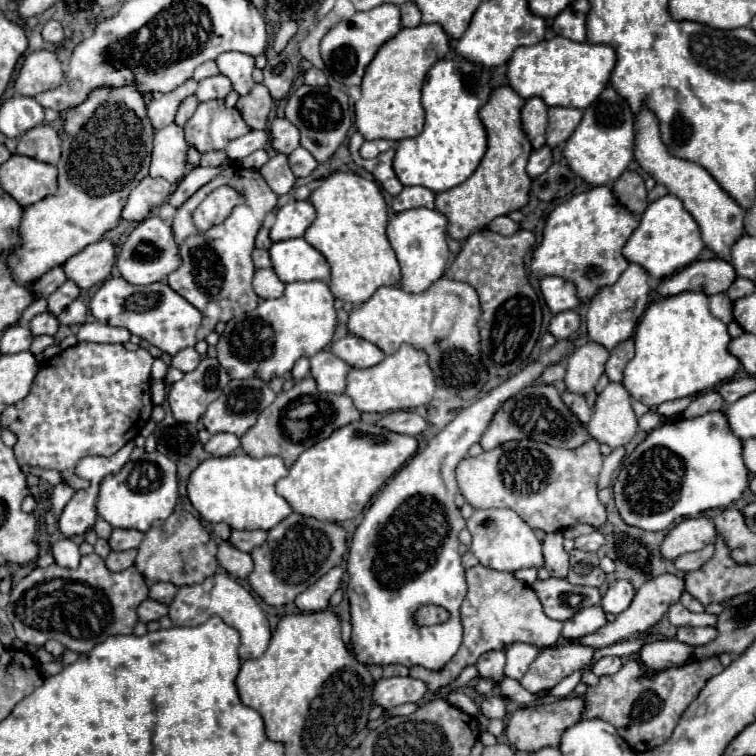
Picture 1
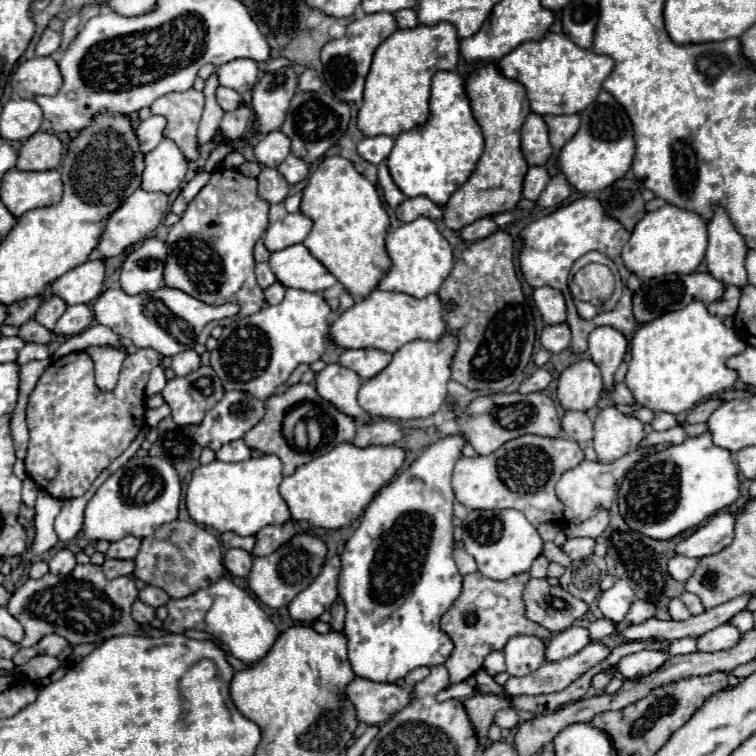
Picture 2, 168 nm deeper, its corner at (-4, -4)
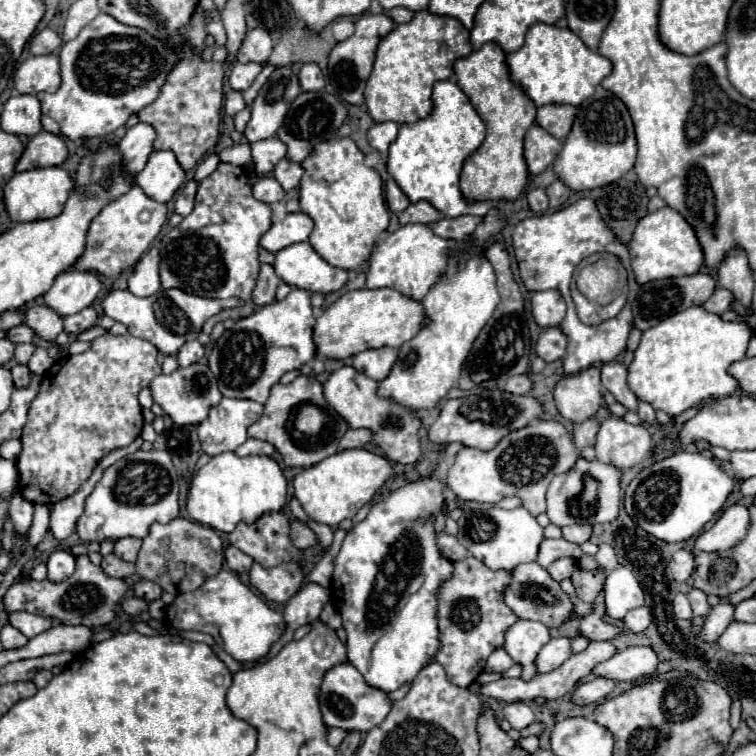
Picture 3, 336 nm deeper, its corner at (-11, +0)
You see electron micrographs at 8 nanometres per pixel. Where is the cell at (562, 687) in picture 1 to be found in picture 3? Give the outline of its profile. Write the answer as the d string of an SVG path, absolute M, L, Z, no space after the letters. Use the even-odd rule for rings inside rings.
M721 602L707 616L699 638L703 642L715 642L723 634L723 630L727 628L727 624L731 624L731 622L733 622L733 606L727 604L727 602Z

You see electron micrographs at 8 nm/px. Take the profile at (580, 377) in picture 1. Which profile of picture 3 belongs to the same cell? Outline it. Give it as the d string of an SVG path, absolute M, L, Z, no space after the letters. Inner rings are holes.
M589 366L577 374L563 376L555 386L555 404L561 416L575 424L591 418L603 402L601 388L599 366Z

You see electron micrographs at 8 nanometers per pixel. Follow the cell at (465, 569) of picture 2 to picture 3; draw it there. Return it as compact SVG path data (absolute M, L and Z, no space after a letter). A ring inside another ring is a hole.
M439 532L437 534L437 546L439 550L443 552L443 556L451 562L457 562L457 560L465 560L469 556L467 548L455 538L455 536L449 536L449 534L443 534Z

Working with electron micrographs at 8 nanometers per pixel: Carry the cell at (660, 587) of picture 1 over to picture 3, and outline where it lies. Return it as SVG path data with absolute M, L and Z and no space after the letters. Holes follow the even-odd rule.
M641 606L641 608L635 608L631 612L627 612L627 616L623 618L623 622L627 624L629 630L633 632L643 632L653 620L653 614L651 614L651 608L649 606Z

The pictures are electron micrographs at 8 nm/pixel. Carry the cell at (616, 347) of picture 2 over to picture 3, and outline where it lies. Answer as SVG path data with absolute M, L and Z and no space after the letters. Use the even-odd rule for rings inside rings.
M605 362L601 366L601 382L603 386L629 410L637 410L637 396L627 386L627 368L619 362Z

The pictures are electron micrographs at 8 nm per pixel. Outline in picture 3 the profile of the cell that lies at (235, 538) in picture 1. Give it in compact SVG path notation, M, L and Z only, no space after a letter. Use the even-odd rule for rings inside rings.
M291 520L289 528L291 528L291 542L293 542L295 548L305 550L305 548L309 548L309 546L315 544L315 540L317 540L315 532L309 526L305 530L305 524L301 520Z

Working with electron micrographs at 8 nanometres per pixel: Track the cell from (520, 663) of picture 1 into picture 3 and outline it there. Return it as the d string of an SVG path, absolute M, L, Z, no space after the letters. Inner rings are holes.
M519 620L507 630L503 648L509 652L515 664L523 666L521 674L523 680L531 680L531 676L535 676L537 654L549 640L551 640L549 628L533 620Z

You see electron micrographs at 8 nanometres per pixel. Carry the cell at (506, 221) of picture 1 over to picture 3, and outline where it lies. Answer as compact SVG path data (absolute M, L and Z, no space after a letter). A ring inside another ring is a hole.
M457 216L457 218L441 218L433 224L433 232L441 238L453 238L453 240L465 240L475 232L475 228L483 222L481 216Z

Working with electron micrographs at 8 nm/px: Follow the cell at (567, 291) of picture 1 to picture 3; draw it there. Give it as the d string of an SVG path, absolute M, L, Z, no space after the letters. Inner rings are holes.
M559 290L535 292L531 298L531 308L533 308L535 322L541 328L559 326L565 318L565 300Z

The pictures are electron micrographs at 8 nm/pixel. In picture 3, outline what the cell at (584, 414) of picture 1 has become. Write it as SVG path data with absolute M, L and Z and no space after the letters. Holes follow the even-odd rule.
M589 418L581 424L573 424L573 440L575 440L575 446L581 450L585 446L593 446L595 444L595 434L599 430L599 424Z

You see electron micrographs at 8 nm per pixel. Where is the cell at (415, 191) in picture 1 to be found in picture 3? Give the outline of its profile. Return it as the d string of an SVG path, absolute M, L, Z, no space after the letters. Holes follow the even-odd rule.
M419 200L409 204L401 214L399 214L399 222L405 224L435 224L441 220L441 212L431 206L427 200Z

